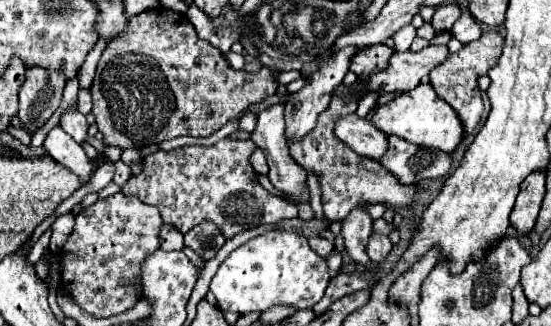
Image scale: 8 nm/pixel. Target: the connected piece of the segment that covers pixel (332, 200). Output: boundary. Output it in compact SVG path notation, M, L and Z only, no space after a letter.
M338 97L338 101L332 101L326 113L318 117L318 125L302 141L290 147L290 155L298 165L302 165L306 171L314 171L320 175L324 215L332 221L344 221L354 207L364 203L384 203L394 209L408 209L420 191L418 183L400 183L398 177L394 177L388 169L382 169L378 161L354 153L348 145L344 145L344 141L336 137L336 121L344 115L354 113L356 107L358 101L342 101L342 97Z

